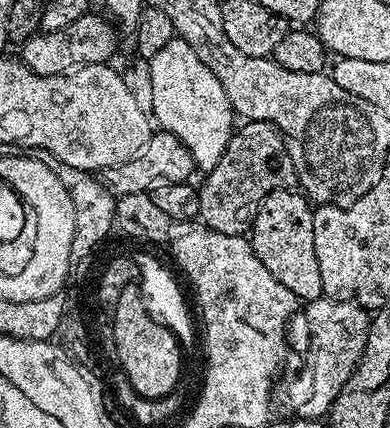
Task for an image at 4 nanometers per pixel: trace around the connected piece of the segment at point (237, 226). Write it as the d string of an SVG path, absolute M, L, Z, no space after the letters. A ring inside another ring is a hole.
M248 121L244 128L233 130L232 139L226 145L226 153L222 153L222 161L214 165L212 171L203 176L204 184L199 184L200 214L199 222L205 223L210 229L227 235L244 235L251 232L252 222L266 197L272 191L292 189L297 186L296 170L292 159L288 156L288 148L284 146L284 137L273 123Z

